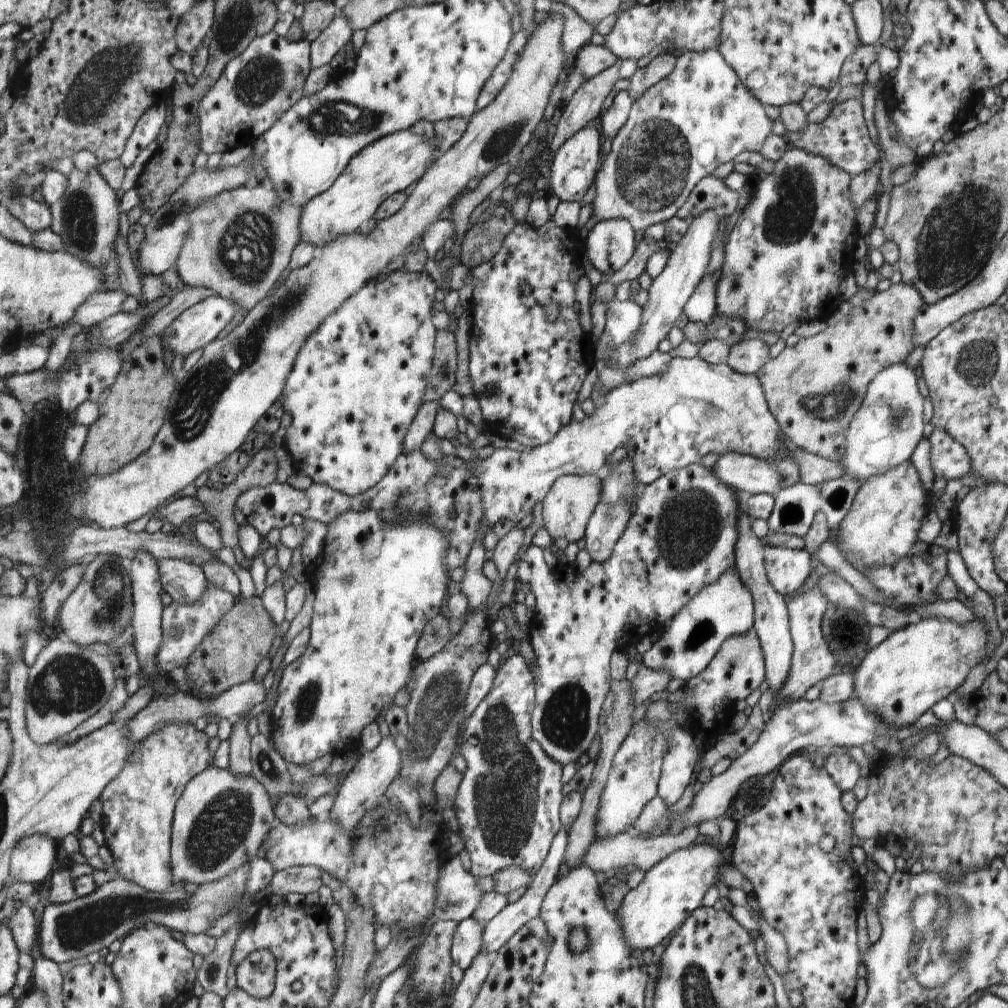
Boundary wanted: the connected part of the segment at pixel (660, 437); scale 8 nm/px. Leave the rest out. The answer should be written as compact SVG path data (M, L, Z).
M675 357L669 367L660 374L642 377L632 382L614 387L607 392L606 402L590 415L580 415L578 419L563 426L560 432L546 444L520 451L510 448L496 449L484 460L478 460L476 468L468 469L468 462L454 455L442 455L439 459L428 458L421 449L403 451L396 457L394 465L383 476L378 485L358 496L348 496L335 491L327 484L313 482L306 490L299 490L277 481L265 487L252 487L237 496L235 506L243 512L246 522L251 524L261 537L274 528L283 529L291 524L291 516L298 513L304 519L320 520L328 526L339 515L348 511L375 510L380 514L384 525L396 527L407 525L419 519L429 519L431 524L447 534L445 566L448 571L460 571L471 554L472 544L493 529L494 524L504 520L519 523L527 514L532 514L534 506L546 500L551 486L564 475L602 474L607 458L615 448L624 445L627 458L631 461L638 481L639 491L670 472L691 464L700 464L706 454L723 455L740 453L752 455L768 461L779 470L781 488L791 487L800 482L800 466L797 460L787 453L782 442L781 428L774 420L767 405L763 385L757 375L735 371L727 363L709 363L700 357L691 359Z

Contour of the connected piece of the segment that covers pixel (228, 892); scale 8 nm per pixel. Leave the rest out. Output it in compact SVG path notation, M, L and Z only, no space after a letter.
M249 863L219 881L199 885L192 895L184 890L184 884L172 885L159 893L120 877L96 887L89 895L76 897L74 901L47 904L42 912L41 932L39 930L37 934L40 952L56 964L78 963L91 952L108 948L114 940L123 939L131 930L144 927L147 922L164 925L176 935L207 932L215 920L228 912L227 908L234 897L243 898L246 895Z

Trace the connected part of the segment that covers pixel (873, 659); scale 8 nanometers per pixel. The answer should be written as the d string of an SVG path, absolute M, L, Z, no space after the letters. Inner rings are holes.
M975 616L975 619L966 627L961 627L955 624L955 622L938 618L938 617L930 617L927 619L920 620L920 622L915 624L910 624L902 630L895 630L888 638L884 639L881 644L871 648L860 665L852 672L853 674L853 683L854 690L853 694L854 698L861 702L864 705L864 708L870 713L874 713L879 719L887 726L892 729L903 729L904 727L910 727L913 725L922 714L928 708L932 708L939 700L946 699L948 695L952 694L956 690L957 686L961 685L961 682L964 682L965 676L968 676L970 669L985 655L987 655L986 648L987 641L987 631L985 630L985 625L983 621L978 619Z

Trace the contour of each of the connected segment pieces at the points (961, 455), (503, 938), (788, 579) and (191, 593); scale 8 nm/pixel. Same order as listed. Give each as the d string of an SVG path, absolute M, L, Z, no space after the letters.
M934 427L931 442L931 465L935 476L959 479L972 472L968 451L945 430Z
M559 830L558 836L554 838L551 844L551 852L547 854L546 860L543 862L543 868L533 874L531 883L527 886L524 895L514 903L507 904L502 912L499 912L489 920L484 927L481 936L480 952L486 955L495 956L499 948L517 931L524 926L530 919L538 917L541 911L541 904L548 889L556 882L558 874L563 870L563 856L567 845L568 832Z
M766 546L764 558L768 580L783 597L804 585L813 570L813 558L806 549Z
M167 559L158 564L163 592L170 594L174 603L195 605L208 590L209 582L202 567L180 559Z

